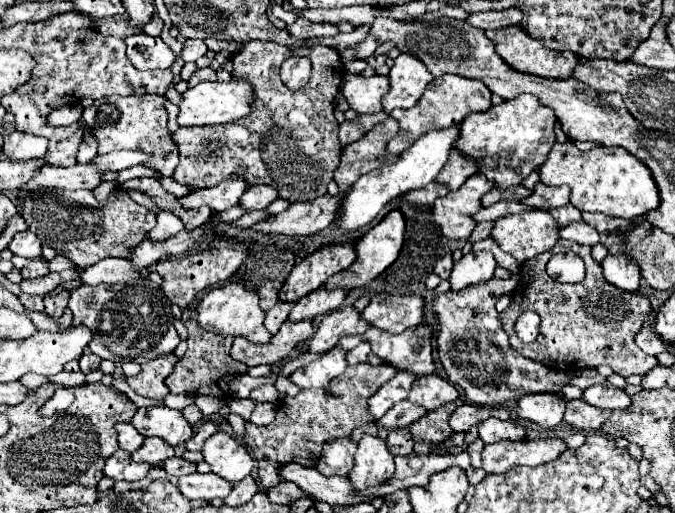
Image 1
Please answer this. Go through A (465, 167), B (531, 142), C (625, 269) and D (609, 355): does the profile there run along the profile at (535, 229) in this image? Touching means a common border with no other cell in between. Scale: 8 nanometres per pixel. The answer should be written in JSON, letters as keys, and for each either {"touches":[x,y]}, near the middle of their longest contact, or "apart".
{"A":"apart","B":"apart","C":"apart","D":{"touches":[536,255]}}

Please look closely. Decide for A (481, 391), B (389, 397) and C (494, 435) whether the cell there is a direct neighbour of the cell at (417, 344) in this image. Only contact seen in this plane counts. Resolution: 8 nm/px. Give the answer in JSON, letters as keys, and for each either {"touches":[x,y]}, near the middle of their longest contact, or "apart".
{"A":{"touches":[433,333]},"B":{"touches":[408,372]},"C":"apart"}

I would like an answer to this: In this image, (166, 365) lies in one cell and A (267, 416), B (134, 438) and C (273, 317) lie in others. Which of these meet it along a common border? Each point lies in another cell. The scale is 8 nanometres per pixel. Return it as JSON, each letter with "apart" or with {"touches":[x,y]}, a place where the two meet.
{"A":"apart","B":"apart","C":"apart"}

